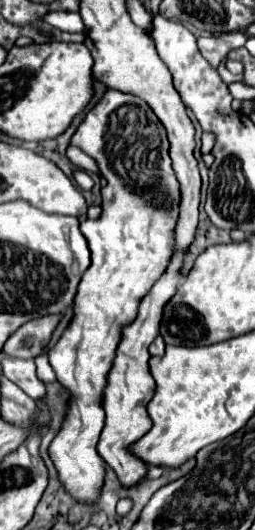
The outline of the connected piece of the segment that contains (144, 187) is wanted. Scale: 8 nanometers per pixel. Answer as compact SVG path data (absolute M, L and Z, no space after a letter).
M108 89L98 105L88 111L86 119L80 123L76 133L72 135L74 145L84 149L90 157L100 165L100 173L108 181L102 189L102 213L98 219L90 219L80 223L80 231L88 239L88 247L92 251L92 265L84 273L76 299L74 299L74 315L64 329L58 343L48 351L50 365L56 373L58 383L70 391L67 415L62 421L60 431L52 439L48 447L48 455L56 465L58 479L66 493L78 503L96 503L106 477L106 461L98 457L96 443L104 425L104 409L102 409L102 391L106 387L106 375L114 361L116 345L120 341L120 327L130 323L136 317L138 301L148 293L150 285L162 275L166 269L168 257L172 257L172 229L178 217L178 201L180 189L172 171L172 159L168 155L168 137L166 131L156 117L156 113L136 95L128 95L122 91Z

